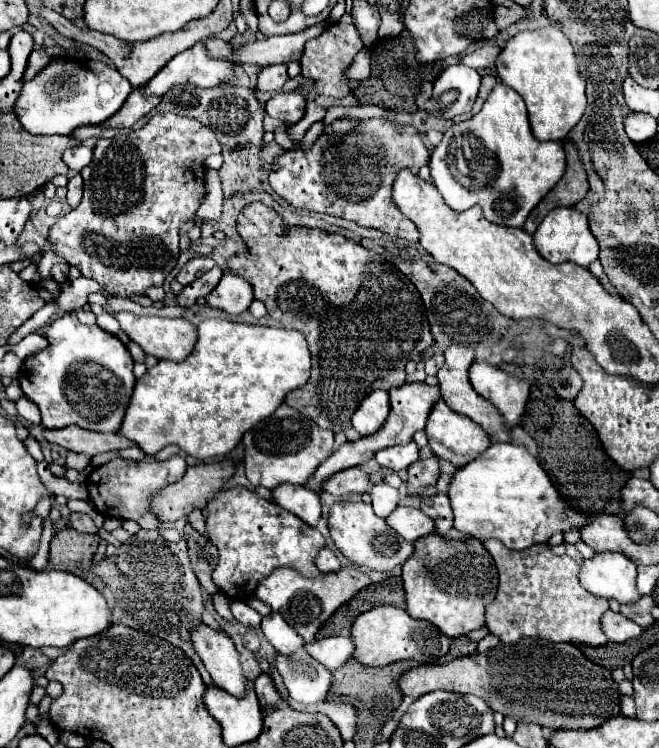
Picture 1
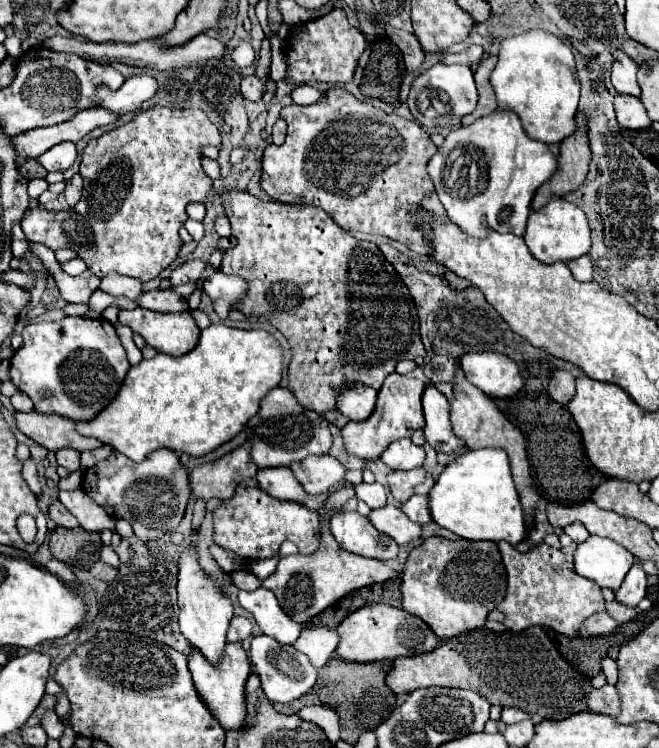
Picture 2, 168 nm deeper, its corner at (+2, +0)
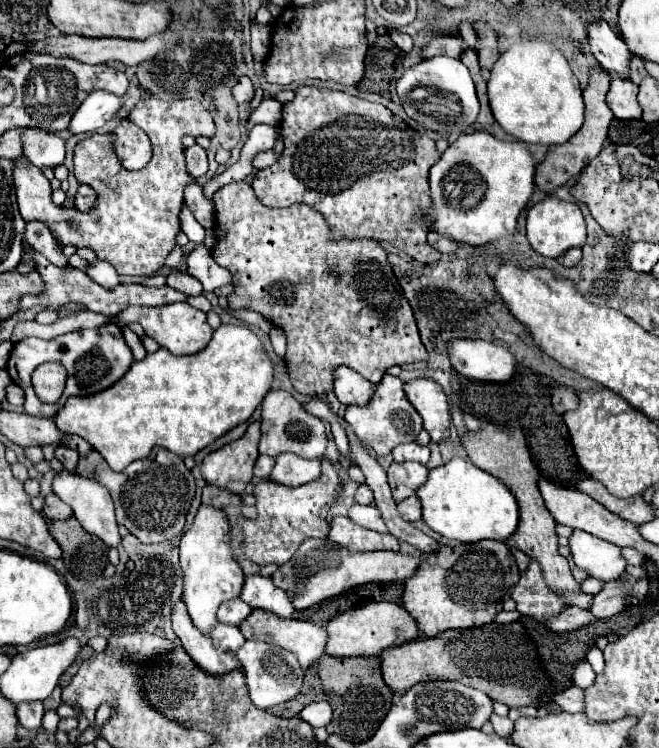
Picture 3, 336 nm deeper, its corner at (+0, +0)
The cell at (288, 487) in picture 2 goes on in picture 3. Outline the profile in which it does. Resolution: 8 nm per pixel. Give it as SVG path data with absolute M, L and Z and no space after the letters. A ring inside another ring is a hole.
M259 456L257 464L255 464L255 476L267 480L269 474L271 474L271 470L273 470L273 466L275 466L275 458L271 458L271 456Z

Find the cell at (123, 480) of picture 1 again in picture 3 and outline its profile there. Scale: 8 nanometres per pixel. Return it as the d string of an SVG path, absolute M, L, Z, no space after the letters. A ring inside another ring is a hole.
M155 446L147 458L131 462L123 472L115 472L99 452L91 452L79 460L77 474L99 482L111 492L117 522L123 524L143 544L159 544L181 534L185 516L195 496L193 474L185 468L181 456Z

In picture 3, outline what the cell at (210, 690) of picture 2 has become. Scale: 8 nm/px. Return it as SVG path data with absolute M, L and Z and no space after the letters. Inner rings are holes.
M179 600L175 604L173 610L173 630L177 634L177 638L181 640L181 646L185 648L185 652L191 656L191 660L207 674L211 676L225 676L233 670L239 670L241 662L237 660L237 650L245 644L245 636L239 632L237 626L215 626L215 634L199 634L199 630L195 630L195 626L191 626L189 622L191 618L187 618L187 610L183 606L183 600Z

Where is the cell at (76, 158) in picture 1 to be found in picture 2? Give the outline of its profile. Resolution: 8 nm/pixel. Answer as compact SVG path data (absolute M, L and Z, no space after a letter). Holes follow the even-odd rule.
M59 142L57 146L53 146L45 154L41 154L37 158L37 162L49 172L67 170L75 162L75 156L77 156L77 150L75 150L73 142Z

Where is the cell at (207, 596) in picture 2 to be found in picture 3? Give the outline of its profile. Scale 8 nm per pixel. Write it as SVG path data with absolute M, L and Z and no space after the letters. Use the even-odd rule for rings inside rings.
M201 506L191 528L183 534L179 544L183 570L183 602L195 628L209 634L217 626L217 610L223 602L237 598L243 588L243 572L233 560L227 546L229 524L225 512L211 506Z

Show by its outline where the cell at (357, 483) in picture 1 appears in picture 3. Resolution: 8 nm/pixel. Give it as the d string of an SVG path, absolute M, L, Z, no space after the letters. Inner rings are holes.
M287 452L277 458L277 464L275 464L269 480L295 488L295 486L309 484L309 482L317 480L319 476L321 476L321 460L317 460L317 458L307 460L297 454Z

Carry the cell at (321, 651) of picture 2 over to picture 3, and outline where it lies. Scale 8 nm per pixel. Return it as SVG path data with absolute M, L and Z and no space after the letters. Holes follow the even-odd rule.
M253 610L251 618L247 618L247 622L243 622L243 626L239 628L243 632L245 638L255 638L255 640L263 640L269 644L277 644L281 648L291 650L293 654L297 654L299 664L307 670L313 662L317 662L323 654L325 654L325 644L327 644L327 630L313 624L313 622L305 622L305 620L281 620L275 618L273 614L267 614L265 610Z

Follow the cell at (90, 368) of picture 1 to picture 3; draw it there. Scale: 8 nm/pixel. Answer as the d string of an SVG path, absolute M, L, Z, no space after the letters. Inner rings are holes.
M107 322L99 328L85 328L85 330L75 330L51 340L41 340L41 338L25 338L21 342L15 344L11 358L7 362L7 372L11 376L11 380L23 388L25 392L25 412L33 414L33 416L55 416L63 404L67 402L69 396L91 396L97 392L103 392L107 388L111 388L117 380L123 378L123 374L129 370L129 366L133 364L133 354L129 350L129 346L125 344L125 338L121 334L121 328L115 322ZM43 362L59 362L65 366L67 370L67 384L65 384L65 392L59 398L59 402L55 404L43 404L39 402L39 398L33 392L33 384L31 384L31 374L37 366L41 366Z

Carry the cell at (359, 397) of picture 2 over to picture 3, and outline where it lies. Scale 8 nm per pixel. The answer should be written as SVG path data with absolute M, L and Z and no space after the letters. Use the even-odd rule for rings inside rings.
M351 368L335 372L335 396L345 406L367 406L373 398L373 384Z

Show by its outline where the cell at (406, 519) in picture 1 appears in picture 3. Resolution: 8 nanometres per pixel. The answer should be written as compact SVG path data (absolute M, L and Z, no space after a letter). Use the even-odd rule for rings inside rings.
M355 504L355 506L349 510L347 516L349 516L353 522L357 522L357 524L361 524L361 526L365 526L365 528L371 528L371 530L383 532L383 534L389 534L389 530L387 530L387 526L385 526L385 522L383 522L379 510L377 510L373 504L369 504L369 506Z

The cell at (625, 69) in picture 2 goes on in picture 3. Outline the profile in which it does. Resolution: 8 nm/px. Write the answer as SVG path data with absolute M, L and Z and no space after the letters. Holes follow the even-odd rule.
M595 22L587 28L593 56L607 72L615 72L621 78L631 78L631 50L629 46L609 28L607 22Z

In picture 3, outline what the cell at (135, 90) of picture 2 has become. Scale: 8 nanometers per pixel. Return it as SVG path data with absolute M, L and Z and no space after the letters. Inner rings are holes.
M95 90L75 112L69 130L73 130L73 134L93 132L101 128L105 122L109 122L121 108L123 108L123 96L111 94L107 90Z

